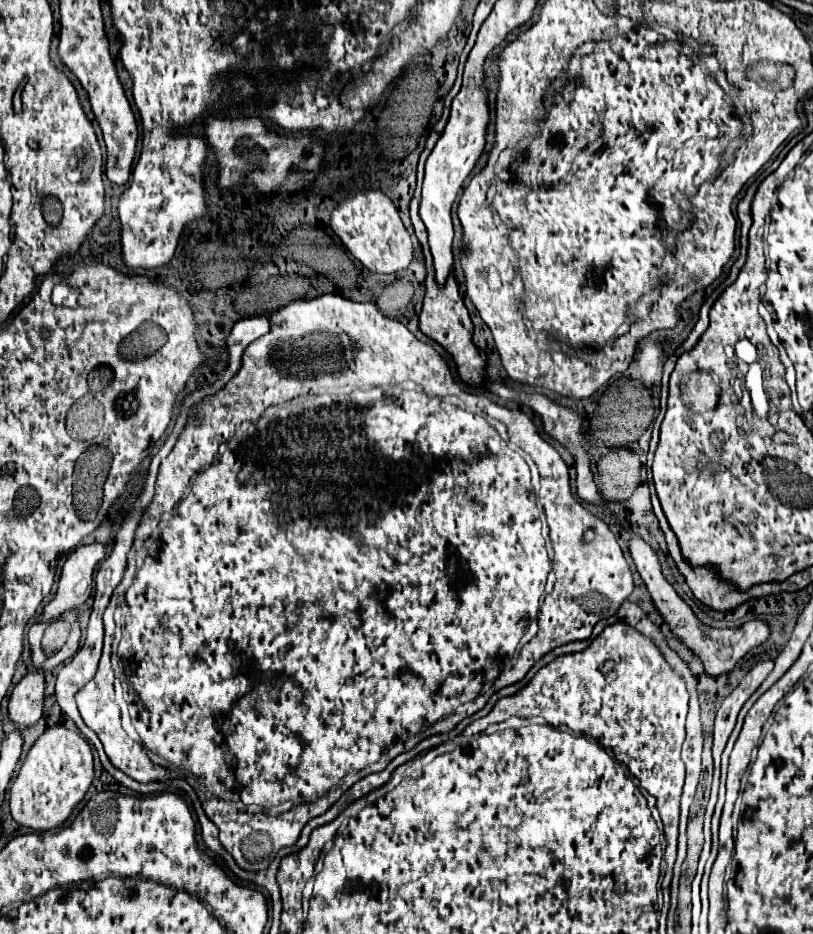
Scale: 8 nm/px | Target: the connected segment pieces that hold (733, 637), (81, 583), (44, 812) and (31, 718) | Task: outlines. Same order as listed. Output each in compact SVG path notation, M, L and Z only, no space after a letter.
M633 537L631 539L631 557L637 565L637 571L653 599L655 609L659 611L659 615L665 619L665 623L669 625L671 633L703 663L705 675L709 677L717 677L723 673L729 673L735 669L735 665L757 645L761 645L767 637L769 637L769 627L763 621L749 621L745 625L741 625L739 629L711 629L705 627L689 609L689 605L675 593L675 589L665 581L663 573L661 573L661 565L659 559L655 555L655 551L651 549L651 545L647 545L643 539Z
M83 545L77 547L65 561L59 577L59 587L55 597L45 605L41 619L51 621L67 611L83 605L93 589L93 571L97 563L105 557L105 545Z
M65 727L47 729L27 753L19 775L9 789L9 807L13 819L35 831L63 827L73 809L83 801L93 781L93 753L89 743Z
M39 671L25 675L13 689L9 697L9 719L19 729L35 725L43 715L45 681Z

